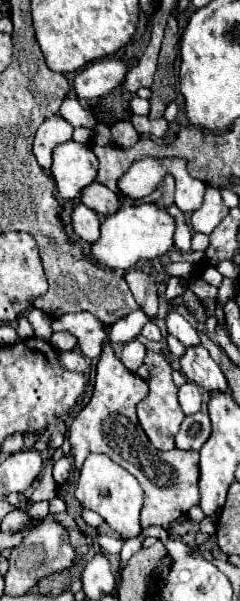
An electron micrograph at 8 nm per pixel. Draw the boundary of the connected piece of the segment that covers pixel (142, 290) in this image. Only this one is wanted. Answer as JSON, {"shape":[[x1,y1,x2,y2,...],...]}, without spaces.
{"shape":[[128,270,124,274,126,284,130,286,134,300,142,306,142,310,150,316,156,318,158,314,158,294,156,294,156,282,150,274,142,270]]}

